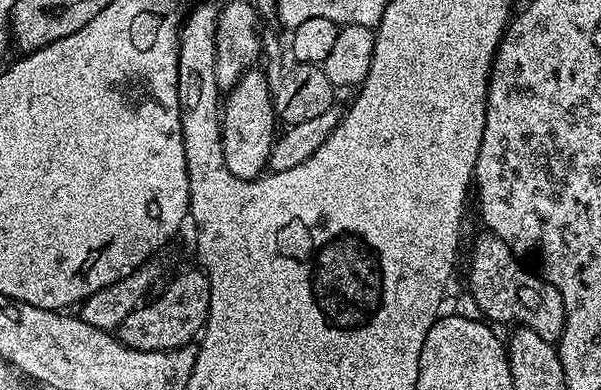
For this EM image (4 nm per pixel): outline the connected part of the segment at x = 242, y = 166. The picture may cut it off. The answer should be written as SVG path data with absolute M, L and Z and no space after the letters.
M260 69L245 73L227 92L219 129L226 169L230 169L230 173L234 173L234 177L239 179L261 178L278 138L278 116L273 88L270 83L268 87L268 79Z

